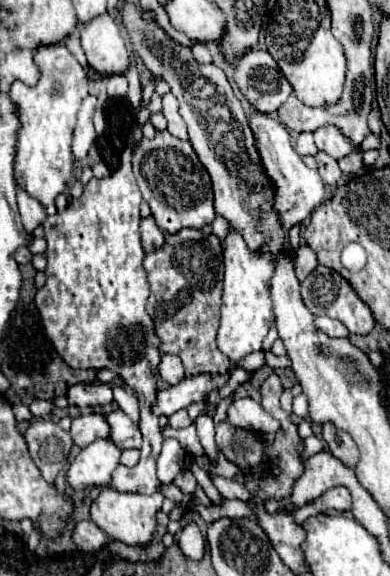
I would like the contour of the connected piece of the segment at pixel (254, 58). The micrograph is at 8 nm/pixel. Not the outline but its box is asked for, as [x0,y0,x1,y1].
[234,50,294,114]

